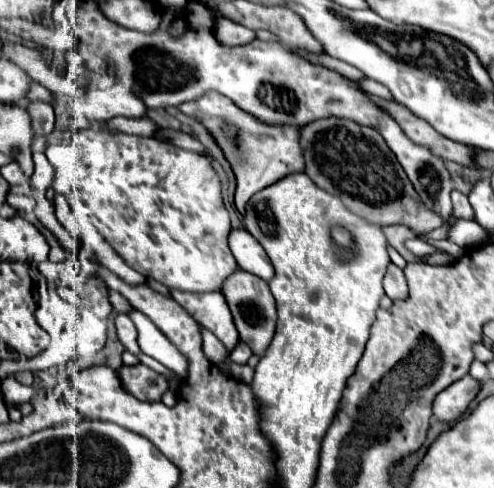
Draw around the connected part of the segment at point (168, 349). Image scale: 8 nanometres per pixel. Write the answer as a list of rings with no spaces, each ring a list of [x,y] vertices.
[[[130,311],[128,317],[134,321],[138,329],[138,345],[140,349],[160,361],[164,367],[176,371],[180,377],[186,375],[186,357],[166,339],[166,335],[140,311]]]

